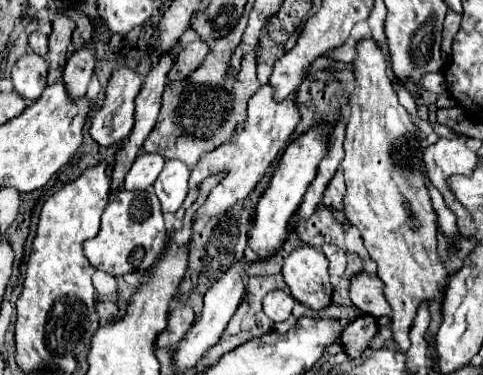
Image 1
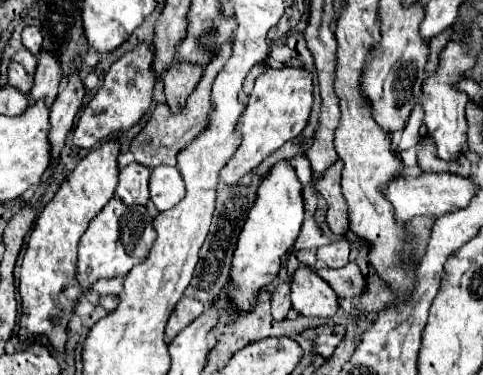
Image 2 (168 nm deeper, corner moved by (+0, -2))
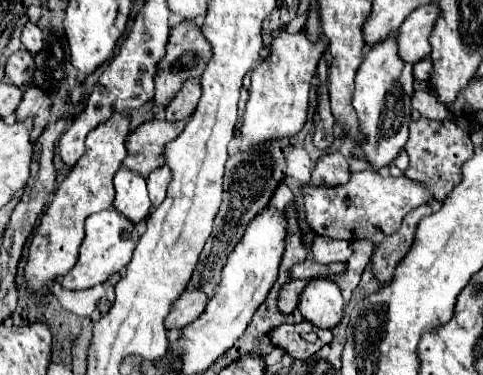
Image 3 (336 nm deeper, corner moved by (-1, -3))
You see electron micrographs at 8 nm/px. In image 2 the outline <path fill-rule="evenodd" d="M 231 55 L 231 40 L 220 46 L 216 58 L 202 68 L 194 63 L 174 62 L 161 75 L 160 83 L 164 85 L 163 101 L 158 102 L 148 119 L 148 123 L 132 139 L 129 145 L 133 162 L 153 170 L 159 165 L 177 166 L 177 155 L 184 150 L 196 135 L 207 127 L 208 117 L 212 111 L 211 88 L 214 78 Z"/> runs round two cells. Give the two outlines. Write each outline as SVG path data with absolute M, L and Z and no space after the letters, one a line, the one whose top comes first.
M228 40L223 46L220 46L216 58L203 67L204 71L200 82L198 82L198 86L193 93L188 96L186 106L181 113L173 114L170 112L167 103L164 101L158 102L147 121L148 123L144 125L129 145L129 151L134 156L133 162L140 163L150 170L159 167L159 165L177 166L177 155L179 155L180 150L184 150L184 147L187 147L196 135L201 134L204 127L207 127L208 117L212 111L211 88L213 81L230 55L231 40Z
M174 62L161 75L159 81L164 85L163 101L168 104L171 113L177 114L183 111L188 96L198 86L203 71L201 65Z

